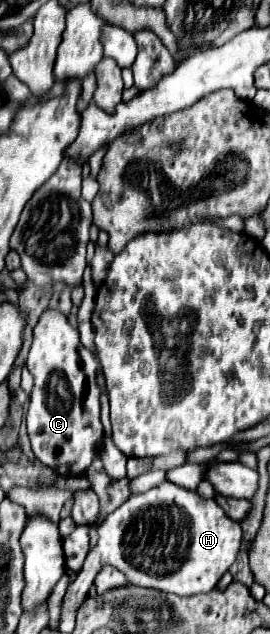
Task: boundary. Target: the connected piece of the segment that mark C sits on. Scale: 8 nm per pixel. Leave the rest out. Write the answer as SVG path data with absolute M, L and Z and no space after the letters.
M47 309L39 317L25 365L35 377L27 409L27 433L37 459L55 467L63 477L85 473L103 447L103 425L99 419L101 389L95 381L97 361L91 351L81 345L79 331L69 325L61 311Z

